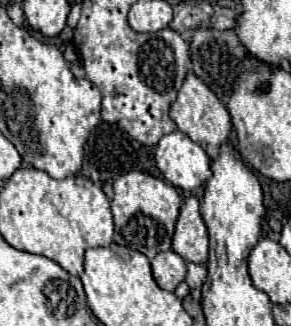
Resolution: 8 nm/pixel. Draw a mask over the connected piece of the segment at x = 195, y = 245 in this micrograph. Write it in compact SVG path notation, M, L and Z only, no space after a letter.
M187 198L181 206L173 236L173 250L185 260L205 266L209 258L209 232L201 218L199 200Z

